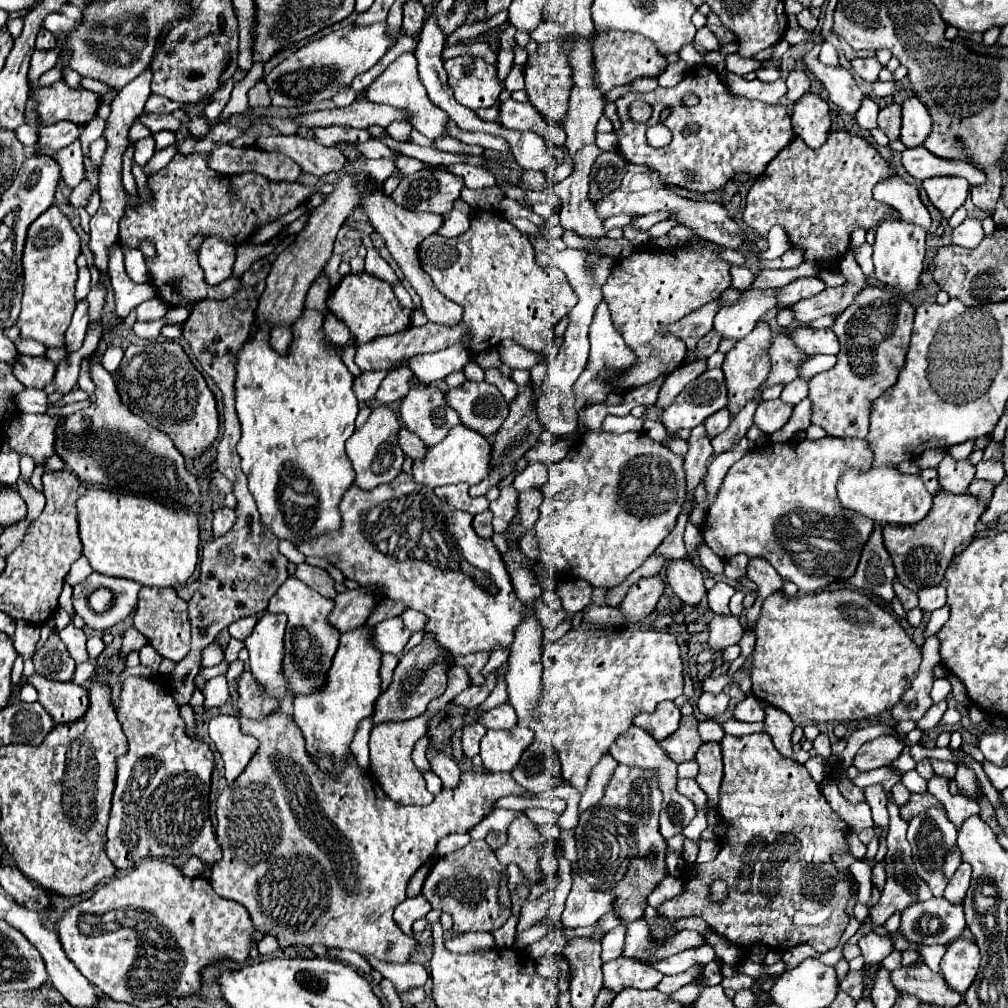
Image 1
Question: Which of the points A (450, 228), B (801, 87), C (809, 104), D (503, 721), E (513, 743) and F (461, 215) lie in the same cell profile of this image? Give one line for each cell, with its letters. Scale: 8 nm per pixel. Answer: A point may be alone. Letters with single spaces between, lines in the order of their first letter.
A F
B
C
D
E

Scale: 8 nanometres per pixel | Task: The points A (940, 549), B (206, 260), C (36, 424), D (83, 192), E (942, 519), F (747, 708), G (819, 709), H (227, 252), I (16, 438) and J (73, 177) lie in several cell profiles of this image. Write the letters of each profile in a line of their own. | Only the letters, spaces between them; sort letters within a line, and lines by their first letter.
A E
B H
C I
D
F
G
J

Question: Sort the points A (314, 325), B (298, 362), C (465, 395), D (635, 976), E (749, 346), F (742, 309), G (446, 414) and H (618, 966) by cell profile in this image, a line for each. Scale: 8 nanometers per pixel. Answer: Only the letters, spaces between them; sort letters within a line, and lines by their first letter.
A B
C
D H
E
F
G

